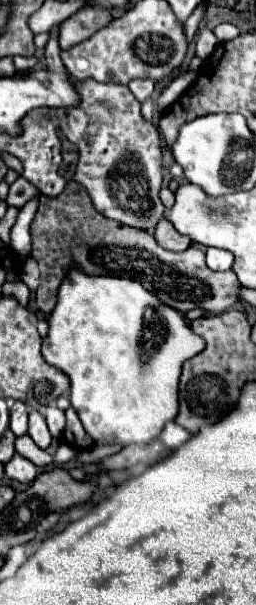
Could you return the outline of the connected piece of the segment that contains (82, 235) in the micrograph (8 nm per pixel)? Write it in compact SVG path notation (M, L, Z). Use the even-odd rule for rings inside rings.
M77 185L71 187L67 203L41 197L39 209L31 223L31 255L39 263L41 285L37 289L37 307L51 313L57 303L57 291L65 275L79 269L87 275L111 275L139 281L149 293L155 293L165 305L185 313L191 309L205 309L207 313L229 311L239 299L239 281L233 271L215 273L205 265L205 253L189 247L181 253L167 251L157 245L155 237L143 229L119 225L103 217L93 205L89 195ZM73 199L73 201L71 201Z

